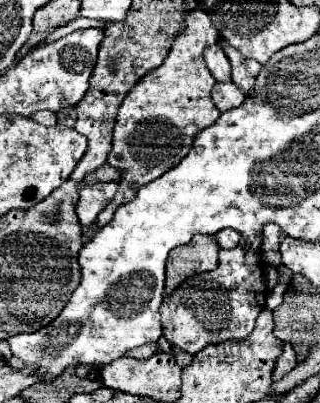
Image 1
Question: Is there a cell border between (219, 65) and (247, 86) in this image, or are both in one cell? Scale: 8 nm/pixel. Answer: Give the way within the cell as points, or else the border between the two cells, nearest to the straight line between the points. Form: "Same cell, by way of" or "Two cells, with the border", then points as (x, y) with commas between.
Two cells, with the border (218, 43), (222, 45), (223, 51), (225, 52), (225, 55), (227, 56), (229, 63), (231, 64), (232, 81)

